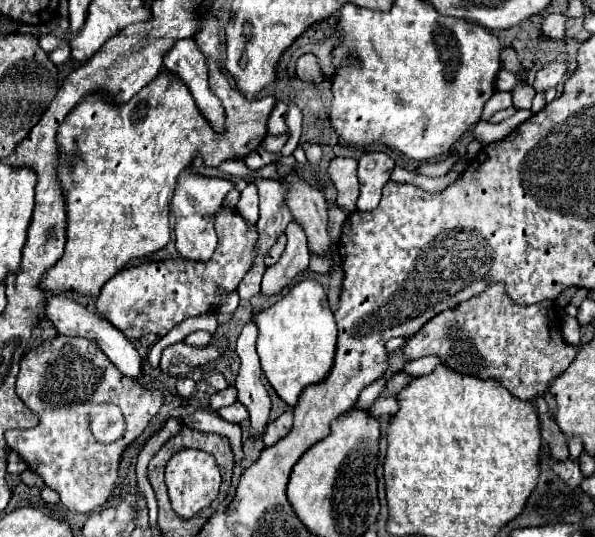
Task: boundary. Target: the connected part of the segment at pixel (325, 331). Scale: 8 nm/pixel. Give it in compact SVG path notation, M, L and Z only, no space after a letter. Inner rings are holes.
M304 279L302 283L294 285L286 297L256 315L256 327L256 351L264 375L278 397L290 407L296 407L300 393L308 385L322 383L334 363L336 323L322 285L312 279Z

